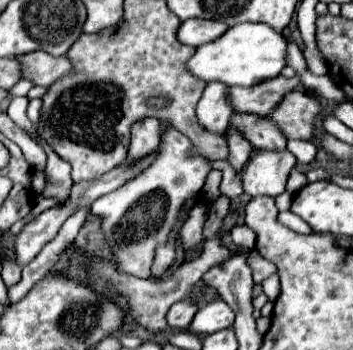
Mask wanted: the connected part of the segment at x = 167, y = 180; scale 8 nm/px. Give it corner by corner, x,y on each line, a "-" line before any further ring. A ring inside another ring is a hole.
168,127
162,133
154,163
150,163
150,167
146,167
140,175
136,175
116,191
92,203
92,215
100,217
104,239
120,271
134,277
150,279
156,249
170,241
170,233
178,225
180,213
182,221
186,221
190,217
190,211
200,201
202,185
206,173
210,171
210,163
204,157
190,157
190,147
192,143
188,137

